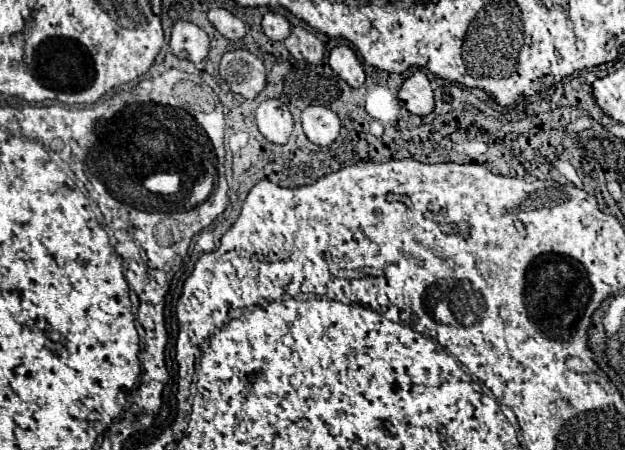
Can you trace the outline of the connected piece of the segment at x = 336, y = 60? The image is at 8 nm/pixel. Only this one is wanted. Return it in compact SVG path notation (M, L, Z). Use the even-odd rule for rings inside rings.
M336 45L330 51L330 67L350 87L360 87L364 83L362 63L360 63L358 55L348 45Z

